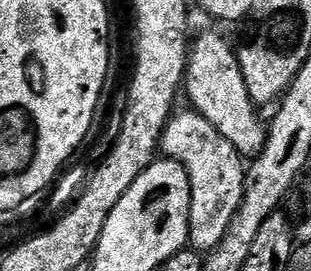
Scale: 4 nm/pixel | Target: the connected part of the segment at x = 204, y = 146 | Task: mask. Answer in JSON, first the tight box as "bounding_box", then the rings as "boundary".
{"bounding_box":[160,111,246,255],"boundary":[[[195,111],[187,112],[177,112],[169,120],[160,140],[160,149],[168,152],[165,154],[171,160],[186,167],[192,196],[188,239],[193,250],[207,255],[222,243],[222,235],[226,235],[226,229],[238,211],[240,196],[244,193],[246,169],[240,152],[205,117]]]}

